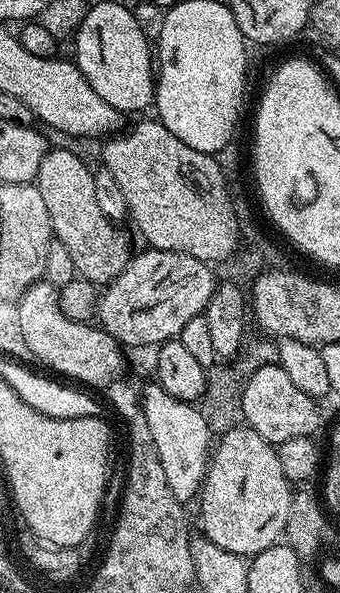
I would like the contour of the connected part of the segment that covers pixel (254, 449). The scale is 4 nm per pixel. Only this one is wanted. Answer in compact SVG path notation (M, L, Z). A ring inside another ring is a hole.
M243 423L221 434L212 449L206 480L202 483L201 532L216 547L250 559L254 554L279 544L285 534L284 518L291 512L292 482L284 475L275 446Z

